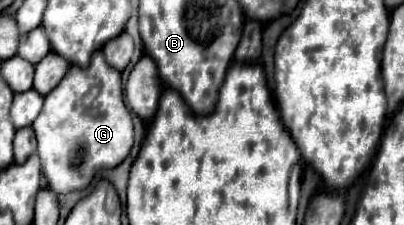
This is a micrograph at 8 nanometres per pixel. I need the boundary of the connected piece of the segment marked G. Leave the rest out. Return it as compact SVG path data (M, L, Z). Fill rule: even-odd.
M95 51L85 69L71 65L65 79L45 95L45 105L33 121L33 129L49 189L55 193L85 189L95 171L117 167L133 147L133 121L123 103L121 71L105 63L103 51ZM93 89L97 95L91 95Z

